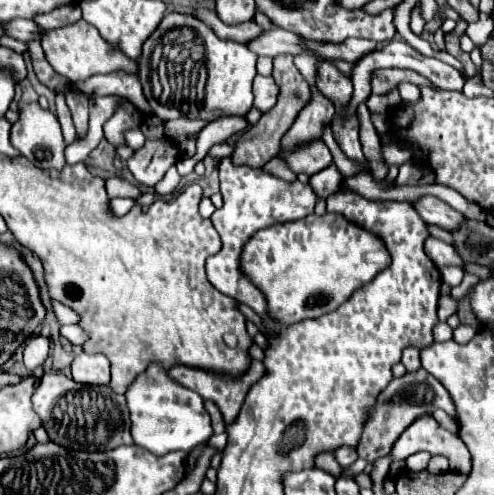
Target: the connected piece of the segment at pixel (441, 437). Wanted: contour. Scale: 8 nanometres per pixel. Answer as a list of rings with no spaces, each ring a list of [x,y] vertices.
[[[428,414],[416,418],[410,428],[402,432],[402,436],[392,448],[392,456],[398,460],[406,460],[410,454],[416,454],[420,450],[446,456],[450,462],[450,470],[462,470],[462,474],[470,470],[470,454],[464,444],[460,444],[460,438],[444,430]]]

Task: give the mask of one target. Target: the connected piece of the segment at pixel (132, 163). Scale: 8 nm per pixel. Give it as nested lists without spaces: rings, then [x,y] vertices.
[[[146,140],[146,146],[136,150],[128,160],[128,170],[146,186],[156,186],[166,170],[178,160],[178,150],[168,148],[164,140]]]

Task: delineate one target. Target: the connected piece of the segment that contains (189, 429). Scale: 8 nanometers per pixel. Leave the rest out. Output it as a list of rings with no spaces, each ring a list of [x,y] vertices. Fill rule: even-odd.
[[[152,364],[130,384],[126,402],[132,420],[134,442],[142,448],[148,448],[156,456],[174,450],[186,450],[190,454],[194,448],[206,444],[212,436],[210,416],[204,408],[204,400],[196,392],[170,382],[166,370],[158,364]]]

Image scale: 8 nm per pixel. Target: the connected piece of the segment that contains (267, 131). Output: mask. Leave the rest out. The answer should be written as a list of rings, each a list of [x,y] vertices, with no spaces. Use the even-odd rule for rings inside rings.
[[[280,54],[278,58],[274,58],[274,72],[272,72],[276,84],[280,86],[280,96],[278,96],[278,104],[274,108],[270,108],[268,112],[264,112],[260,116],[260,120],[250,126],[246,132],[242,132],[234,144],[234,152],[232,152],[232,162],[234,166],[254,166],[254,168],[262,168],[270,158],[274,158],[274,154],[280,148],[280,140],[286,134],[286,130],[292,126],[294,118],[298,116],[298,112],[302,110],[302,106],[310,100],[310,88],[304,82],[304,78],[300,76],[300,72],[296,70],[296,66],[292,64],[290,54]]]

